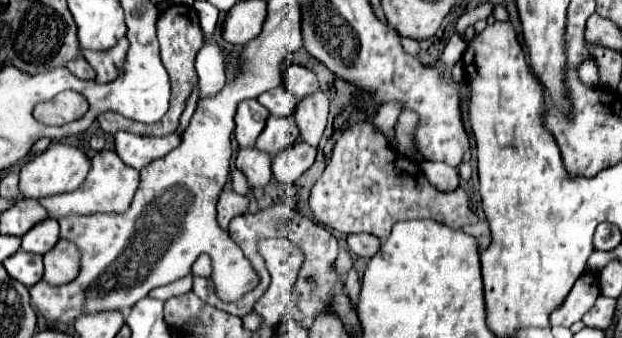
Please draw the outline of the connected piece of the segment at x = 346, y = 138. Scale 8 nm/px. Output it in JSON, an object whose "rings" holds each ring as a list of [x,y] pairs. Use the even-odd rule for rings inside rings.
{"rings":[[[371,121],[357,123],[343,131],[333,147],[333,155],[311,189],[309,207],[317,223],[339,233],[371,233],[385,241],[397,221],[433,219],[451,229],[477,223],[469,207],[467,193],[459,187],[451,193],[435,189],[423,175],[419,163],[397,153],[385,135]],[[395,171],[395,183],[393,183]]]}

